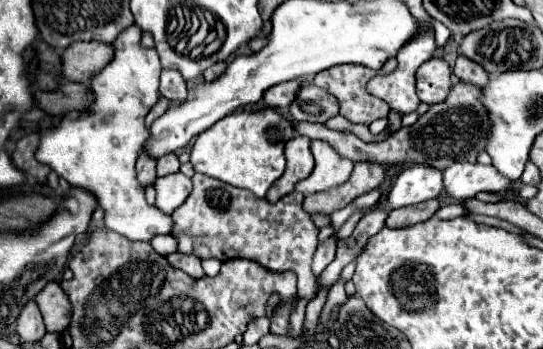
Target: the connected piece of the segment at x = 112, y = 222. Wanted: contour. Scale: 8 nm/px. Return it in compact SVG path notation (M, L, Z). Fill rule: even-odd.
M129 26L113 42L115 58L91 80L95 102L81 118L63 118L59 126L41 136L37 160L49 164L73 188L83 188L97 198L105 212L105 226L129 240L151 242L157 234L171 232L171 218L147 204L145 190L137 182L135 162L149 138L143 120L159 100L161 64L157 52L141 48L141 28Z

